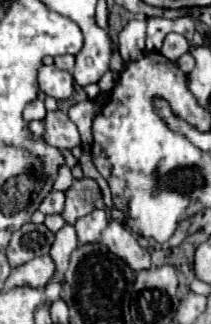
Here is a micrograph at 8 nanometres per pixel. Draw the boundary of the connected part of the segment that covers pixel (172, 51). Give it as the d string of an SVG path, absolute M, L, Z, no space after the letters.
M168 34L164 38L164 46L160 50L168 60L178 60L184 52L188 52L188 40L182 34Z

